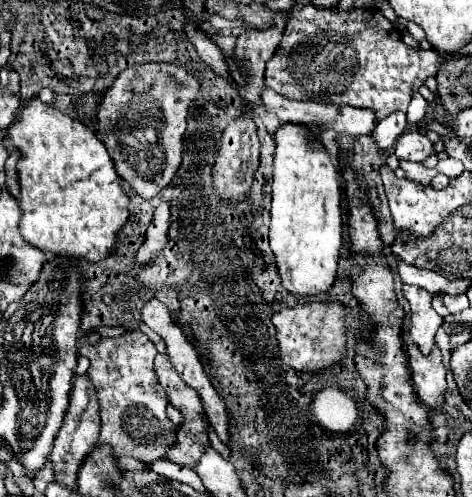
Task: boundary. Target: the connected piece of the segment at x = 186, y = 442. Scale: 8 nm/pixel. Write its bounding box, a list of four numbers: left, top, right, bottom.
[154,353,210,469]

